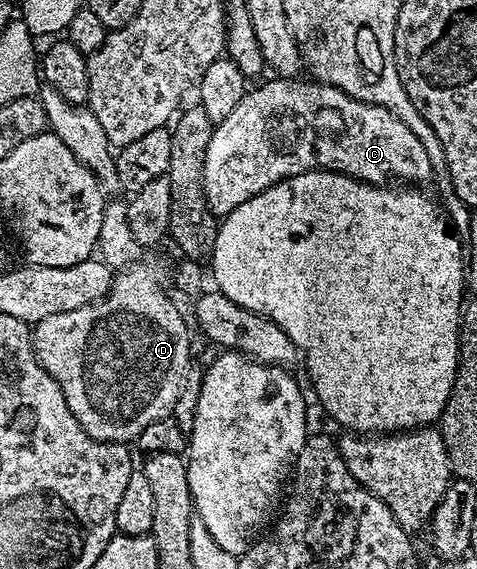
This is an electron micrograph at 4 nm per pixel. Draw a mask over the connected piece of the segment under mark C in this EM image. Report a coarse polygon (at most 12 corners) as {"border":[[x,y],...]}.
{"border":[[270,77],[207,144],[230,215],[281,179],[425,185],[427,149],[387,109]]}

